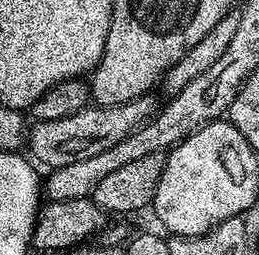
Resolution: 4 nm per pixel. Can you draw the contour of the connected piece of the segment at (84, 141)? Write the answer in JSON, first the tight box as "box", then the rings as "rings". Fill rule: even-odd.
{"box":[26,95,157,170],"rings":[[[144,95],[120,105],[91,103],[86,109],[77,111],[77,115],[68,115],[65,119],[35,121],[28,128],[26,148],[31,148],[30,156],[40,166],[47,165],[48,170],[69,167],[69,163],[81,163],[81,159],[90,159],[93,155],[101,155],[101,151],[109,151],[109,147],[121,143],[121,139],[125,139],[144,122],[155,117],[157,104],[155,105],[153,98],[154,96]]]}

